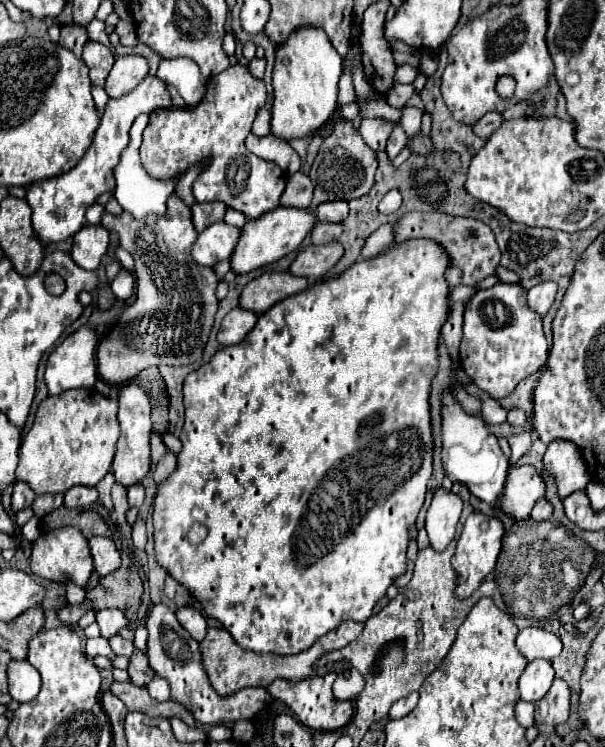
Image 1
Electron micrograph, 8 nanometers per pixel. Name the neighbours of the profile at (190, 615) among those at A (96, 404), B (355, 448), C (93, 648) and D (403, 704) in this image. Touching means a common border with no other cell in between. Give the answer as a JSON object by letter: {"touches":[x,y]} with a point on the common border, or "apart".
{"A":"apart","B":{"touches":[202,611]},"C":"apart","D":"apart"}

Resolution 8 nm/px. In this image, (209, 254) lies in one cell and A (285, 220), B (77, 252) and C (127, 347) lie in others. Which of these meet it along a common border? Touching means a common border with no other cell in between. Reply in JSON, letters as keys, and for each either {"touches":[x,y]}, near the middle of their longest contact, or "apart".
{"A":{"touches":[236,245]},"B":"apart","C":{"touches":[194,259]}}

